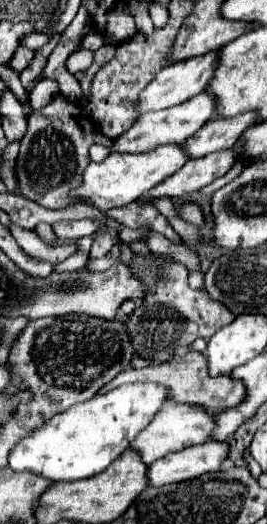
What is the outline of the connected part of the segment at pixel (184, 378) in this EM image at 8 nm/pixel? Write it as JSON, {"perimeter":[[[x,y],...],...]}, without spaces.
{"perimeter":[[[188,351],[184,357],[174,357],[166,363],[160,365],[148,365],[144,369],[128,369],[122,371],[116,379],[112,379],[108,385],[104,385],[100,389],[100,393],[106,393],[122,383],[134,383],[134,381],[156,381],[162,383],[166,387],[170,387],[170,397],[178,403],[190,403],[190,405],[202,405],[204,409],[208,409],[208,413],[220,413],[226,409],[232,409],[236,405],[240,405],[246,399],[246,385],[240,379],[234,379],[230,373],[226,375],[218,375],[212,377],[208,371],[208,361],[202,353],[198,351]]]}

